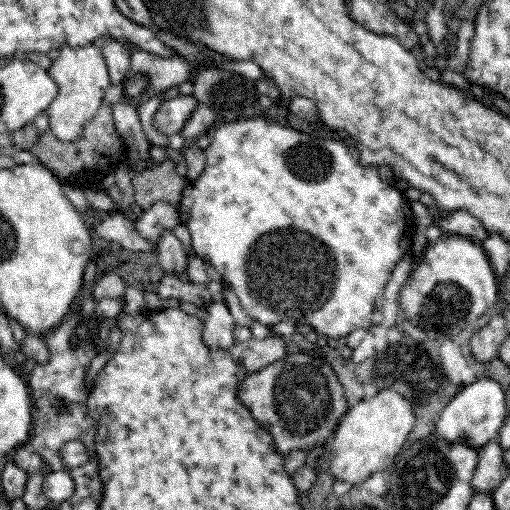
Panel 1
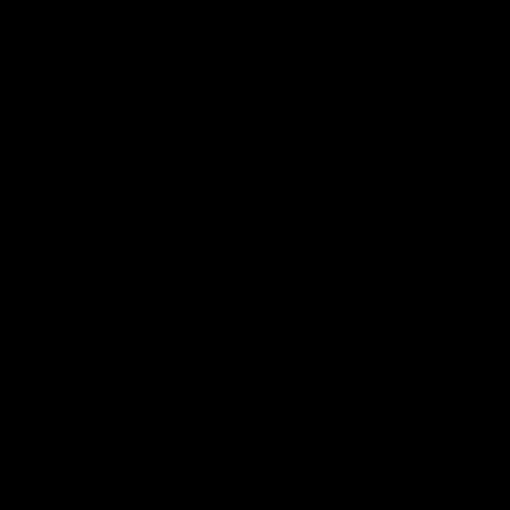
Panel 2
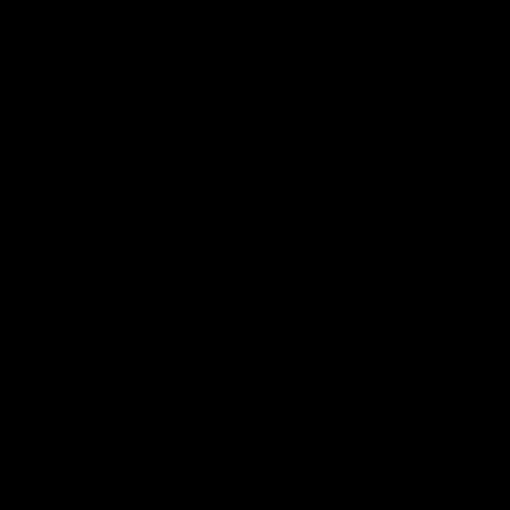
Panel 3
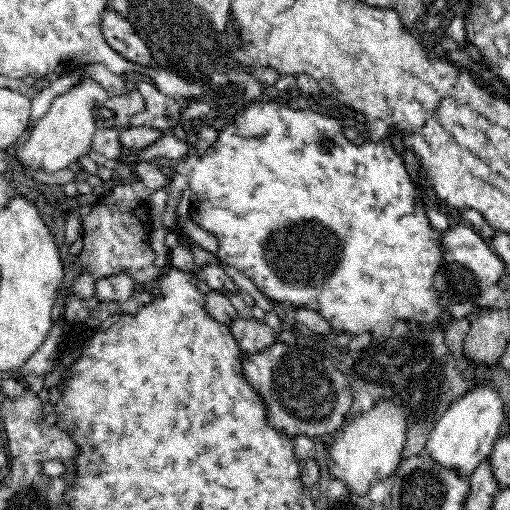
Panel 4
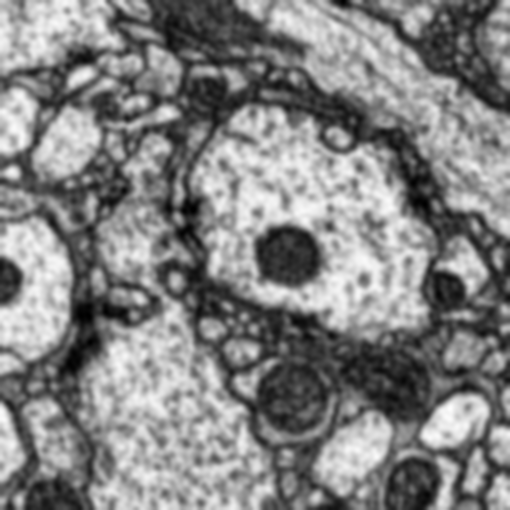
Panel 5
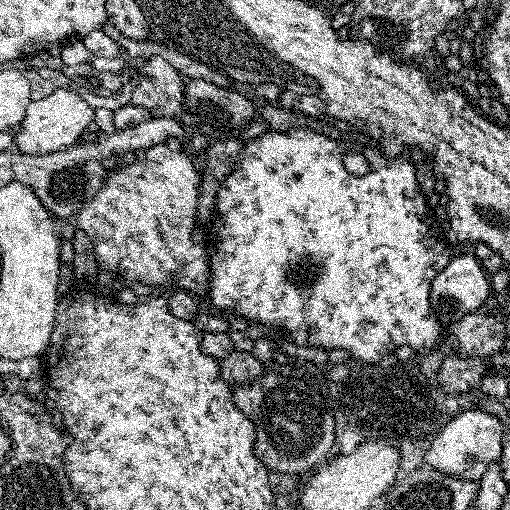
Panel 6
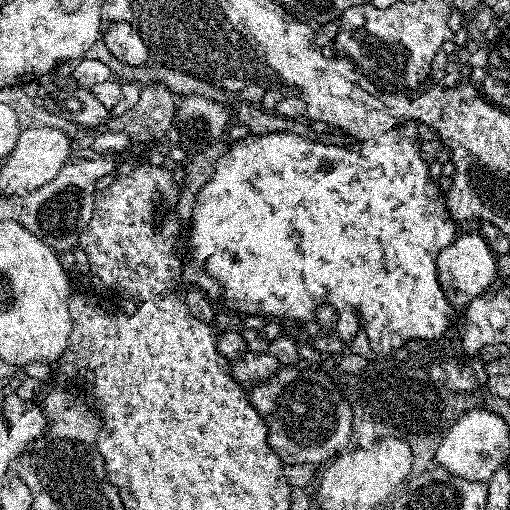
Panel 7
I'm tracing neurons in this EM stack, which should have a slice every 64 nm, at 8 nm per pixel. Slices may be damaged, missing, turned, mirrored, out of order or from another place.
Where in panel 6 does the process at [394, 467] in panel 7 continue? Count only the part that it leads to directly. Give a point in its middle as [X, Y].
[336, 495]

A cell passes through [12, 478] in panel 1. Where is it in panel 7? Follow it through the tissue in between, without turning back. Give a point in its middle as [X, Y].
[16, 499]

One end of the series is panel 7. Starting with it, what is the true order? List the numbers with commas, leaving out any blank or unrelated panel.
7, 6, 5, 4, 1

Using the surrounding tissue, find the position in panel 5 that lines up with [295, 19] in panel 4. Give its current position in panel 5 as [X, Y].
[289, 15]

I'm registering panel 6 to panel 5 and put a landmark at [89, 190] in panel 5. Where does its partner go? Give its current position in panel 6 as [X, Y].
[81, 159]

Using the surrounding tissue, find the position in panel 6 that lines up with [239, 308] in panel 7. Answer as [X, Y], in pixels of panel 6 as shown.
[228, 312]

